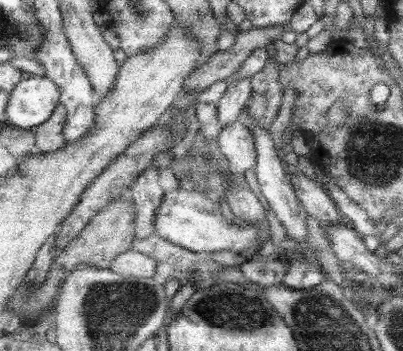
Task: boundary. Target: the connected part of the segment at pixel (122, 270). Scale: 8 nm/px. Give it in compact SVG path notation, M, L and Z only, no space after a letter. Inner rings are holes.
M129 249L119 253L111 261L109 269L123 276L153 278L153 275L157 273L157 261L149 255Z

